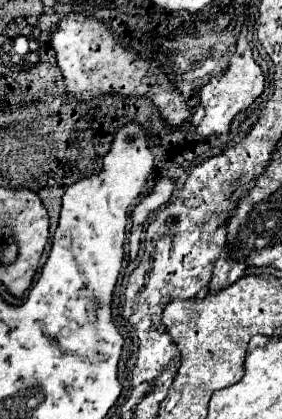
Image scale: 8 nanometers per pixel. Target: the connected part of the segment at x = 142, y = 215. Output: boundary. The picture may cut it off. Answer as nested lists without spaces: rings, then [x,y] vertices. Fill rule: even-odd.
[[[160,178],[154,186],[154,190],[142,198],[140,204],[136,204],[136,208],[132,210],[132,230],[130,230],[130,258],[136,256],[138,252],[138,242],[140,242],[140,232],[144,228],[146,218],[158,210],[160,206],[164,206],[170,196],[174,192],[174,180],[172,178]]]

